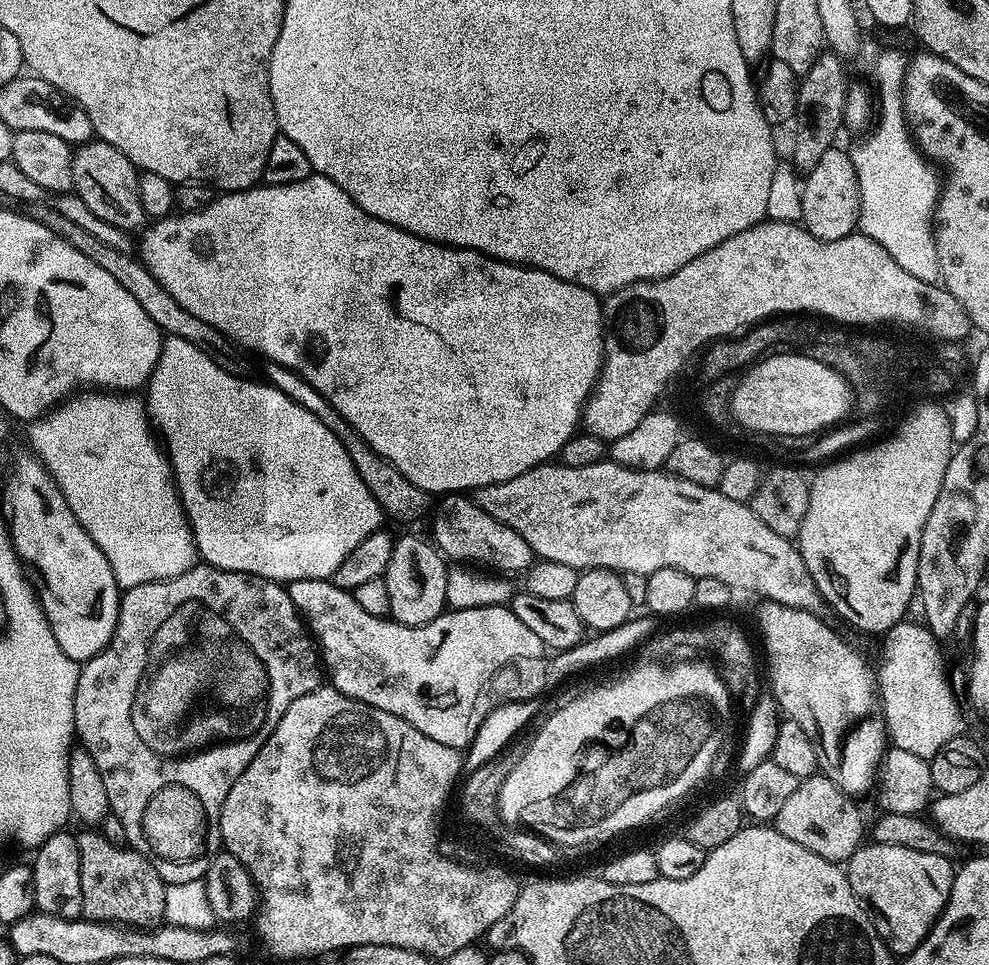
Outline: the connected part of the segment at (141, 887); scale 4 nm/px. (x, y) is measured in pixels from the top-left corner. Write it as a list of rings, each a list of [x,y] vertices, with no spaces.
[[[100,830],[79,833],[78,854],[82,874],[82,913],[89,920],[110,920],[151,928],[164,920],[166,882],[141,852],[116,844]]]

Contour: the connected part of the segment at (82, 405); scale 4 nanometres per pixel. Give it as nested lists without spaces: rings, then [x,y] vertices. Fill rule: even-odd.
[[[76,394],[31,425],[35,455],[51,472],[82,530],[106,554],[116,583],[124,590],[146,582],[169,580],[198,563],[192,528],[172,479],[172,465],[154,435],[145,405],[136,398],[132,394]]]

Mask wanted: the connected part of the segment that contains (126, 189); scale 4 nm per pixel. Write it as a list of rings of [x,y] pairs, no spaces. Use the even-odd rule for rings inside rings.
[[[93,138],[75,149],[72,162],[74,193],[86,202],[98,218],[131,234],[136,232],[135,228],[145,227],[142,198],[138,194],[140,172],[130,158],[122,154],[122,150],[110,146],[105,140]]]

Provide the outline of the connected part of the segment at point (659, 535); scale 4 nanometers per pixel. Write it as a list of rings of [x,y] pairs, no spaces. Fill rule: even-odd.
[[[608,458],[601,460],[599,464],[594,466],[582,466],[581,468],[571,468],[563,462],[549,462],[526,470],[526,474],[518,474],[518,478],[510,478],[510,482],[498,482],[485,488],[475,489],[474,499],[478,506],[482,506],[482,510],[486,510],[486,514],[498,518],[498,522],[502,522],[513,528],[518,534],[522,534],[522,538],[526,538],[526,542],[531,546],[533,553],[541,560],[562,562],[577,570],[609,568],[610,571],[617,574],[633,572],[646,577],[654,570],[673,568],[674,570],[682,570],[693,578],[698,576],[718,578],[718,582],[726,582],[733,590],[740,591],[741,588],[744,592],[757,592],[758,595],[764,596],[760,598],[765,601],[785,604],[791,608],[801,608],[807,612],[816,612],[822,604],[820,594],[816,591],[816,584],[806,570],[799,547],[789,537],[774,534],[774,530],[770,530],[770,526],[766,526],[766,522],[762,522],[762,518],[758,518],[758,514],[754,514],[754,510],[747,503],[734,502],[734,498],[726,498],[726,494],[722,494],[715,488],[694,486],[694,482],[686,482],[667,470],[639,472],[636,468],[627,468]]]

